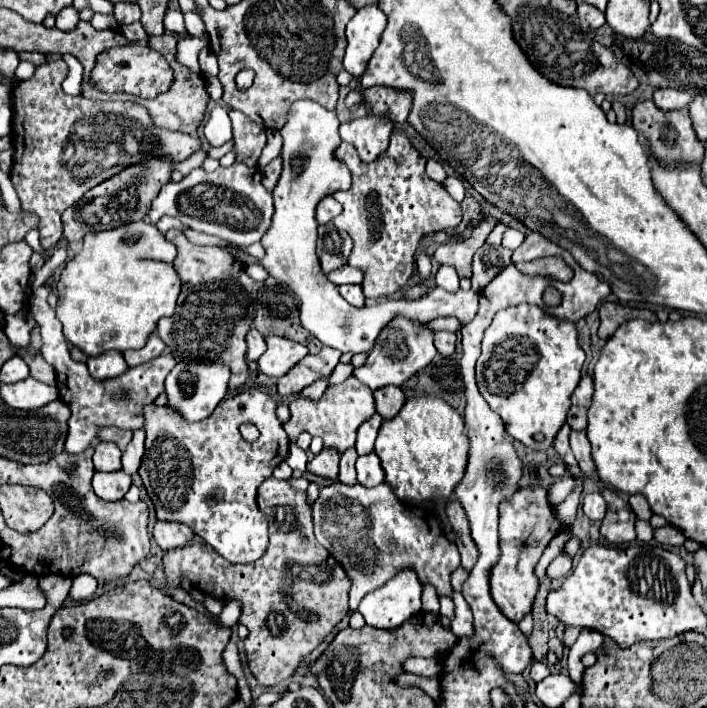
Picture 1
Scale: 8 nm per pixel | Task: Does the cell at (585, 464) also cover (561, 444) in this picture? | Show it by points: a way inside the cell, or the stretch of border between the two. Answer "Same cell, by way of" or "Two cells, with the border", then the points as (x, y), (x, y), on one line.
Two cells, with the border (573, 428), (568, 437), (570, 440), (570, 447), (572, 453), (575, 455), (578, 465)

